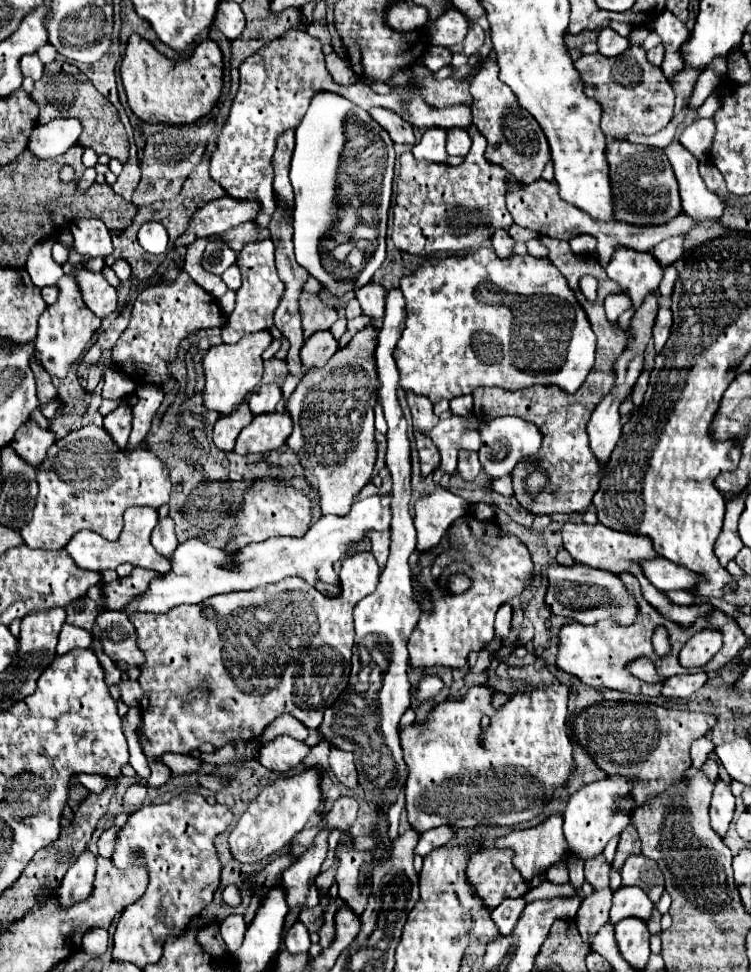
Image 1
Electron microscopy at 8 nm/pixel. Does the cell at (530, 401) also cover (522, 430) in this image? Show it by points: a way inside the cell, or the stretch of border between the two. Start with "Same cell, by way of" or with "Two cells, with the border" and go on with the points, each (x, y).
Two cells, with the border (495, 418), (500, 416), (520, 417), (534, 423), (542, 433), (541, 448), (538, 448), (537, 453), (534, 455), (523, 457), (511, 474)

